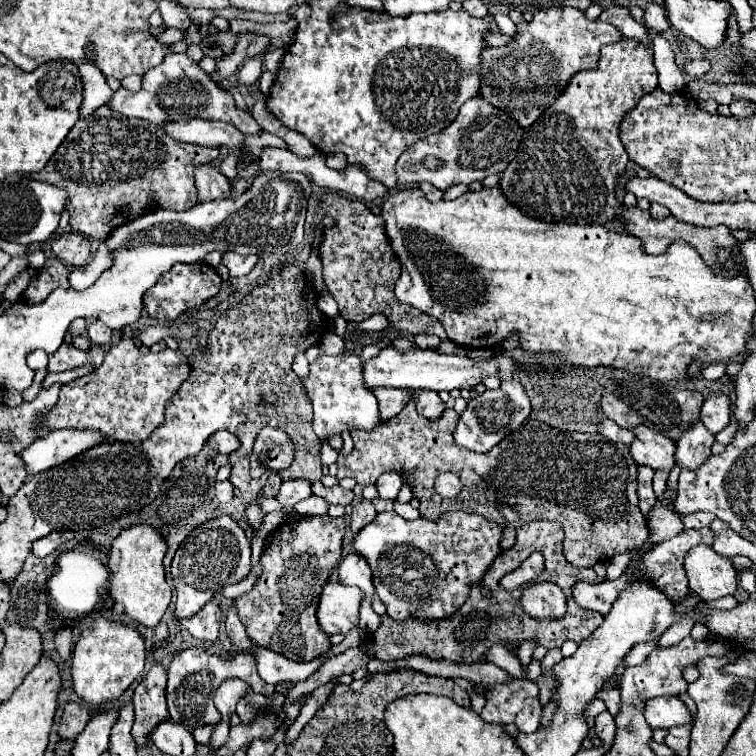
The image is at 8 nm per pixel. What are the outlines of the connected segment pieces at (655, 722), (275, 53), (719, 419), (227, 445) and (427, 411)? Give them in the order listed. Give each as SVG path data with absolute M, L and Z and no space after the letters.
M677 696L653 698L645 706L645 718L653 728L673 728L681 724L691 724L691 712Z
M273 48L273 50L269 50L269 52L265 54L265 58L263 58L265 68L267 68L269 72L277 74L279 64L281 64L281 60L283 60L283 54L285 54L285 50L283 50L283 48Z
M725 392L709 394L701 406L701 422L713 434L723 430L731 420L731 398Z
M219 430L207 440L207 444L221 454L231 454L239 448L239 438L229 430Z
M417 392L415 402L417 402L417 412L429 420L437 420L445 410L445 402L435 392Z

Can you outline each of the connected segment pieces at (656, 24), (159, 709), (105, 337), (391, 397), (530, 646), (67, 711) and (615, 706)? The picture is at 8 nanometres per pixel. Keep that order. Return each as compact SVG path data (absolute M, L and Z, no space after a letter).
M647 4L643 20L649 30L659 32L659 34L663 34L671 28L671 24L667 22L667 16L665 16L665 8L661 4Z
M155 664L135 688L133 738L141 748L149 744L149 736L157 728L157 724L169 718L165 704L165 680L165 668L161 664Z
M95 320L87 326L87 336L95 346L109 346L113 330L107 324L101 324L99 320Z
M373 388L371 390L379 402L379 416L381 420L395 418L401 408L405 406L405 400L413 396L413 390L401 390L401 388Z
M523 640L523 642L521 642L521 648L517 650L517 656L519 656L519 660L521 660L523 666L529 666L531 656L533 656L533 650L535 650L537 646L539 646L537 640Z
M67 702L63 708L63 716L61 716L61 726L59 726L59 736L67 738L67 740L75 740L79 736L79 732L87 726L91 714L85 706L81 706L79 702Z
M599 690L597 692L597 698L599 700L603 700L605 702L605 706L607 706L607 710L611 712L611 716L615 716L617 712L619 712L619 692L615 692L615 690Z

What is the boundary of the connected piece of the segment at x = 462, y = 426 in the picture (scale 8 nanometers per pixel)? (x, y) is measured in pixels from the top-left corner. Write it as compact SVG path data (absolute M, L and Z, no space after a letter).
M519 378L513 380L501 380L501 386L497 390L485 390L483 394L469 400L467 410L461 414L455 440L459 446L469 448L473 452L489 452L495 444L499 444L513 428L521 426L531 412L529 398L525 394L525 388L521 386Z

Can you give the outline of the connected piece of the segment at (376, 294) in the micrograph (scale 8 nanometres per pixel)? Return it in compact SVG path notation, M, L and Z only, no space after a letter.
M339 194L321 196L321 210L335 218L335 226L325 230L323 242L319 246L319 256L323 262L323 282L327 292L337 300L339 314L347 322L361 322L367 316L381 312L391 320L391 328L409 334L435 334L439 336L439 322L425 316L417 308L403 304L395 298L393 286L399 278L399 262L393 254L389 238L385 236L385 222L381 216L373 214L363 202L347 200Z

